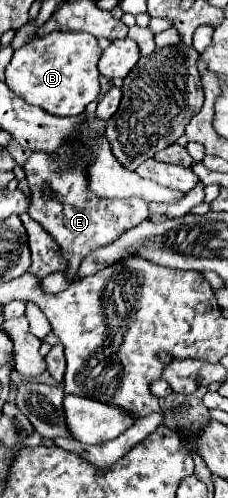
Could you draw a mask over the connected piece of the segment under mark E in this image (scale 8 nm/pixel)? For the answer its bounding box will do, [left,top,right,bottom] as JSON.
[22,151,148,277]

